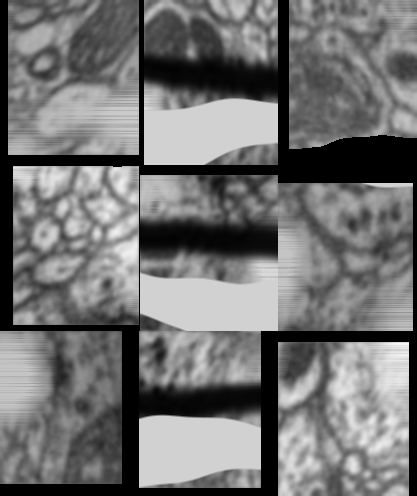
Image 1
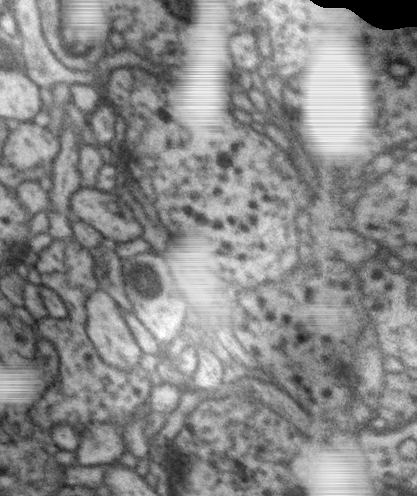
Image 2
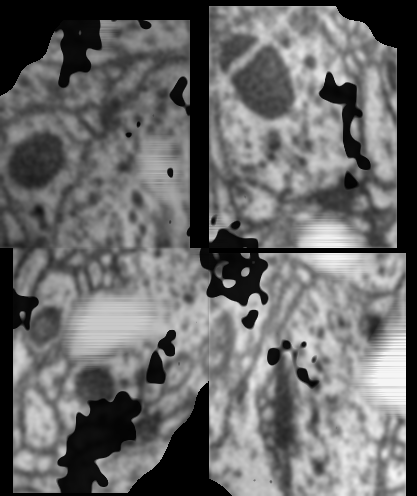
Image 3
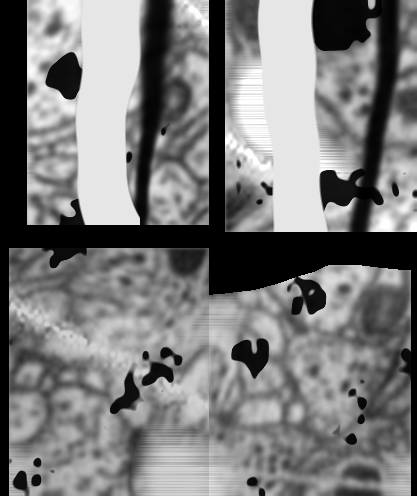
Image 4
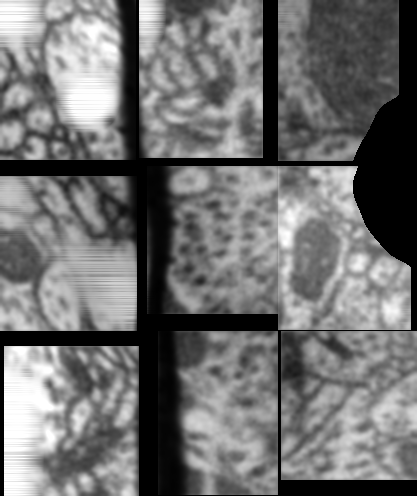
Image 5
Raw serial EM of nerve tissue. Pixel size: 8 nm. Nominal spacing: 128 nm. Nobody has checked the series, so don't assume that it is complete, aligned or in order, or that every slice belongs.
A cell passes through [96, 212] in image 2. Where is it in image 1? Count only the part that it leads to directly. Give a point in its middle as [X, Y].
[51, 179]

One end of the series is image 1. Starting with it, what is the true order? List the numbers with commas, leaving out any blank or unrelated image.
1, 5, 3, 4, 2

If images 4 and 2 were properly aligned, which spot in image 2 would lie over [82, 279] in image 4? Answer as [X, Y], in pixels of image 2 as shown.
[239, 409]

